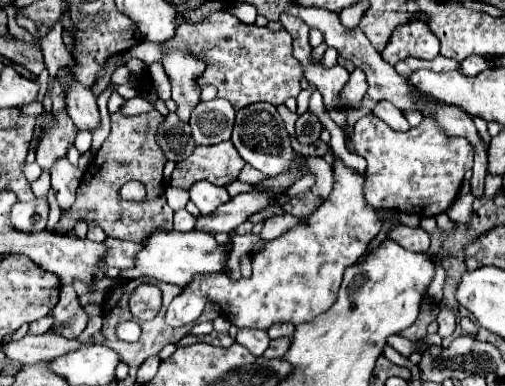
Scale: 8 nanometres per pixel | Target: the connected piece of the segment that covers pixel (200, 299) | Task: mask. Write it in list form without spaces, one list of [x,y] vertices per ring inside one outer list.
[[[339,159],[333,173],[335,185],[327,201],[303,223],[273,241],[265,241],[263,253],[255,253],[253,257],[253,275],[249,279],[241,277],[233,281],[227,273],[195,277],[195,281],[183,287],[171,301],[165,315],[167,325],[183,327],[197,321],[207,303],[217,303],[231,325],[263,331],[275,323],[301,325],[327,311],[337,299],[343,271],[367,251],[369,243],[383,227],[375,209],[367,205],[363,197],[363,177],[345,167]]]

